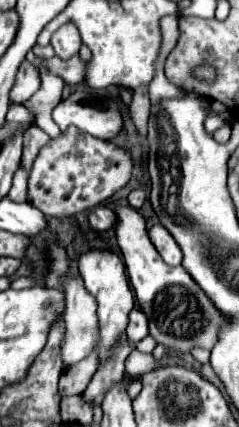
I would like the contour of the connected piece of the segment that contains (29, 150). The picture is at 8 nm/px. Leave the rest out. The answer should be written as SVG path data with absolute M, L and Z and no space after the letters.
M32 124L32 128L28 128L28 132L24 132L24 156L22 156L22 164L26 170L30 170L38 150L50 140L50 136L38 128L36 124Z

